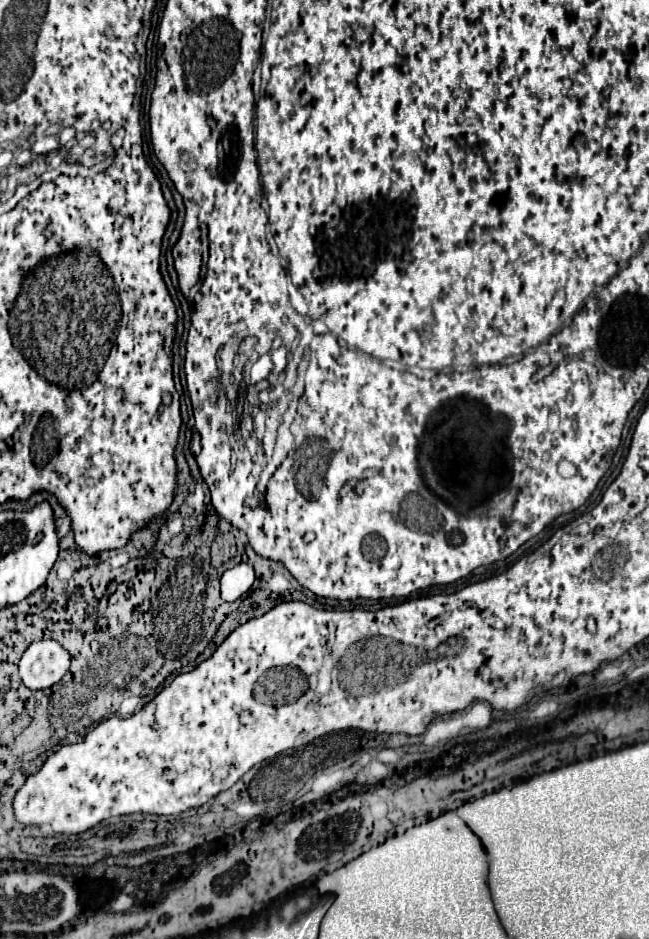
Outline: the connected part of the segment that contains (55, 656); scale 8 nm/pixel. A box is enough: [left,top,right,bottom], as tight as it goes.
[19,640,69,690]

